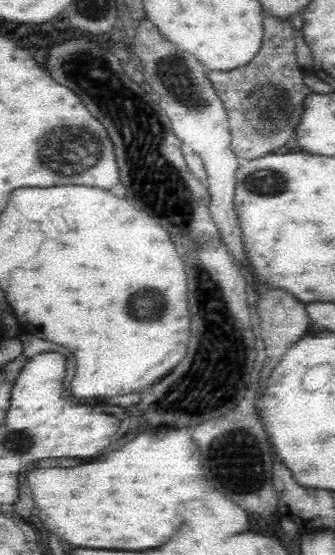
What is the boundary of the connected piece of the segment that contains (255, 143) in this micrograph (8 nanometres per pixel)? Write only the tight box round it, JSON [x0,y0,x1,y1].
[207,16,312,162]

